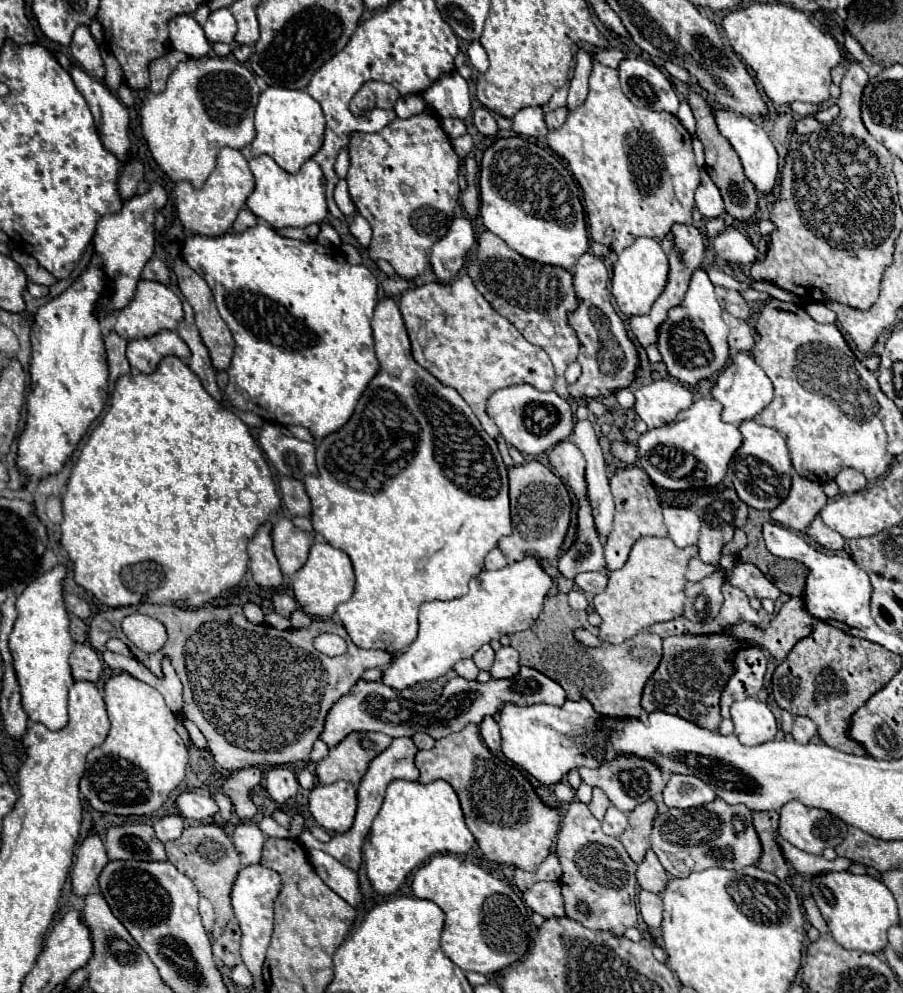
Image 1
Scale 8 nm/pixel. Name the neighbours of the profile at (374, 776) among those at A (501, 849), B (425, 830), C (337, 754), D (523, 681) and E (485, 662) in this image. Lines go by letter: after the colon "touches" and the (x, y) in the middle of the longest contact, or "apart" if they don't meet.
A: touches (417, 765)
B: touches (404, 778)
C: touches (371, 761)
D: touches (402, 736)
E: apart

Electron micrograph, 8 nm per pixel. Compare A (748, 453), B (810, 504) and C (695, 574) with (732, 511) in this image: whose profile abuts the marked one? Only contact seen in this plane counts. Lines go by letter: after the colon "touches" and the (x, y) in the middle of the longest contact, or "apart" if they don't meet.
A: touches (739, 496)
B: apart
C: touches (707, 562)

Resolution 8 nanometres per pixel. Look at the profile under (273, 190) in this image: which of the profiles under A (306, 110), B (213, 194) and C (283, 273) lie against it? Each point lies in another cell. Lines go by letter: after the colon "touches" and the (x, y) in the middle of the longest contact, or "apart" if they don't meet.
A: touches (279, 165)
B: touches (254, 183)
C: touches (268, 224)

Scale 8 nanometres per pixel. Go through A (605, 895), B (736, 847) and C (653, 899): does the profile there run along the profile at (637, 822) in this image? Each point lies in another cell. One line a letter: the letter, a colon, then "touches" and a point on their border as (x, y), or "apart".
A: touches (627, 851)
B: touches (651, 831)
C: apart

